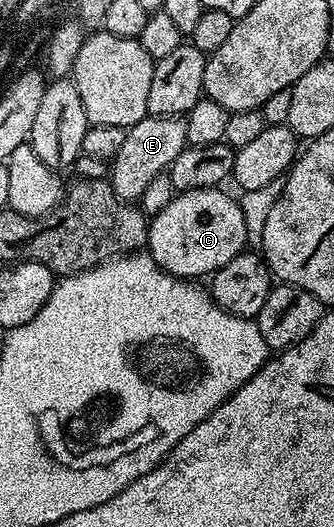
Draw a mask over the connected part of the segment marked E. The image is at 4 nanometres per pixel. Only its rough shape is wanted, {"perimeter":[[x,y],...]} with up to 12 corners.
{"perimeter":[[147,116],[129,127],[108,181],[142,197],[186,149],[186,119]]}

